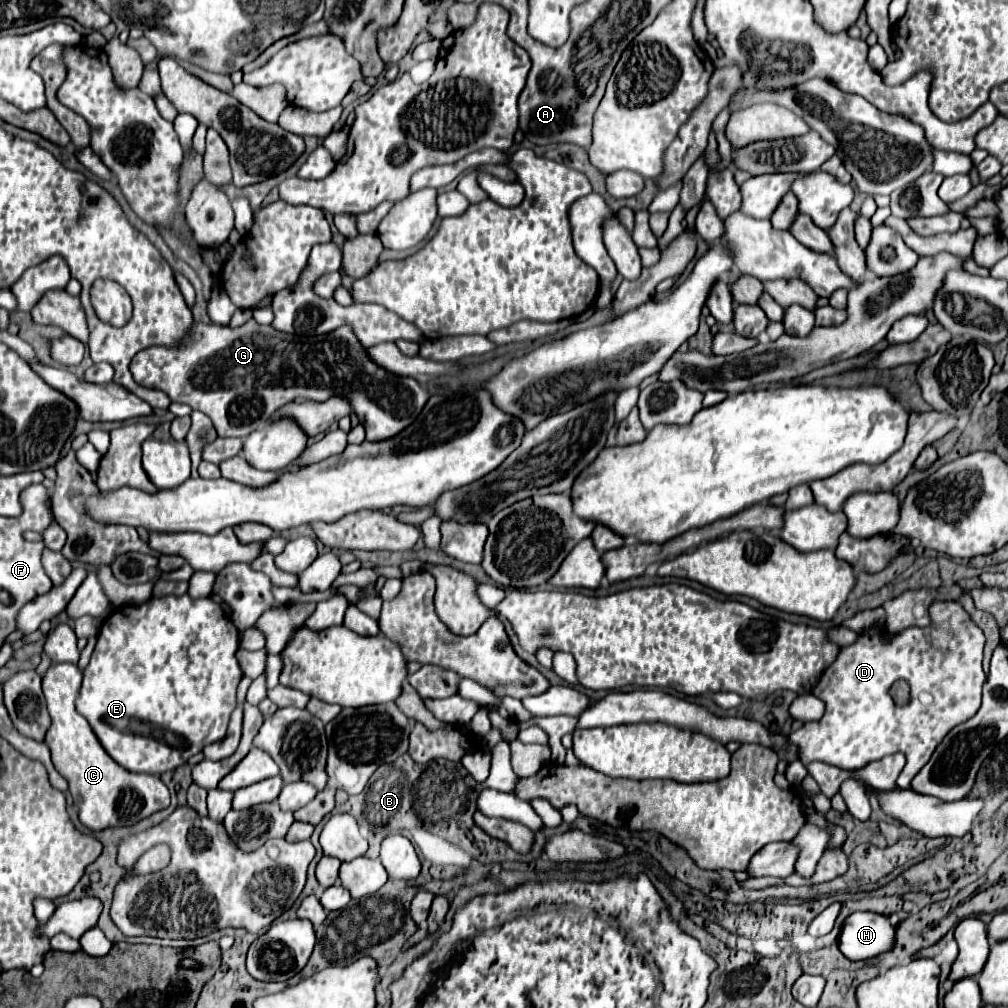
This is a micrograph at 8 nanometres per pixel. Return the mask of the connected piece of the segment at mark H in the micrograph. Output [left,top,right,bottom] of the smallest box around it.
[839,912,895,960]

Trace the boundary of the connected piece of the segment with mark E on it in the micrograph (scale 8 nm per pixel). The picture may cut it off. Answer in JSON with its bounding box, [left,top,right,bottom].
[77,594,241,774]

